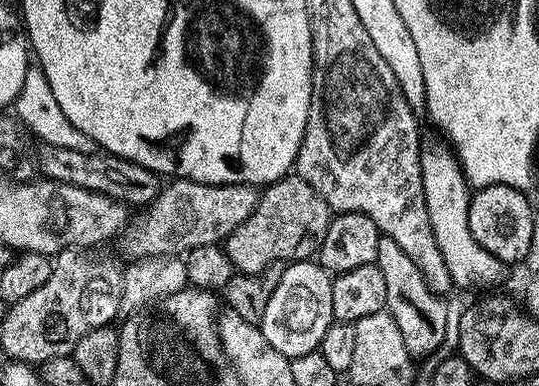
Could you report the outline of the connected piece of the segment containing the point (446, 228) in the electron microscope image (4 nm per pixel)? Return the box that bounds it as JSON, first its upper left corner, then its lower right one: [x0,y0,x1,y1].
[421,139,511,290]

